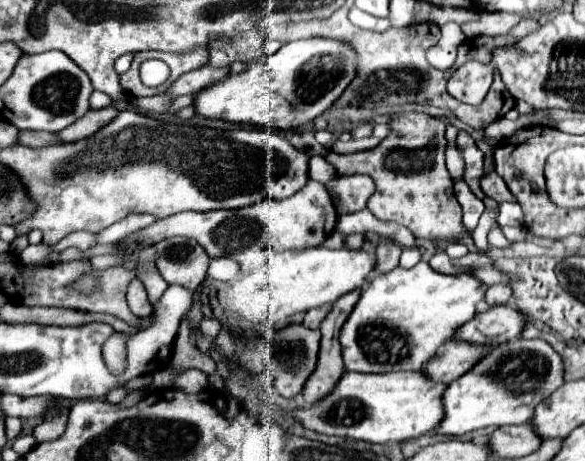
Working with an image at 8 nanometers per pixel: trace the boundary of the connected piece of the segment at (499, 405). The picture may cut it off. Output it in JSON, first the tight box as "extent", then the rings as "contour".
{"extent":[431,339,563,437],"contour":[[[513,339],[491,345],[489,353],[467,373],[451,381],[441,395],[443,419],[431,431],[459,437],[481,427],[527,423],[535,405],[563,385],[563,361],[543,339]]]}

